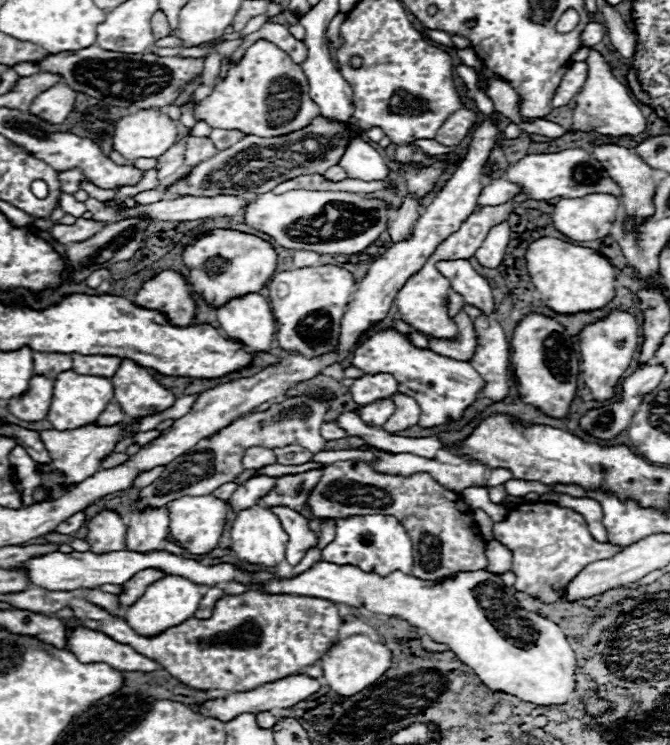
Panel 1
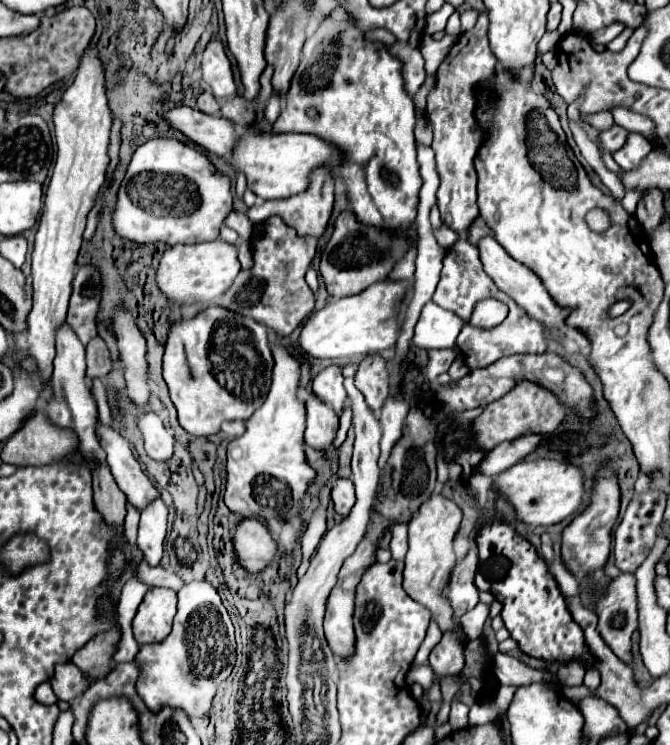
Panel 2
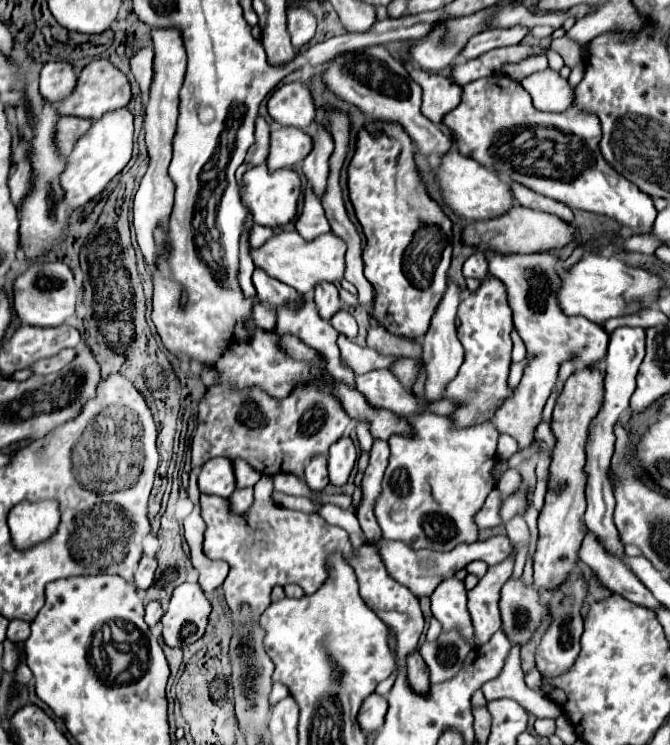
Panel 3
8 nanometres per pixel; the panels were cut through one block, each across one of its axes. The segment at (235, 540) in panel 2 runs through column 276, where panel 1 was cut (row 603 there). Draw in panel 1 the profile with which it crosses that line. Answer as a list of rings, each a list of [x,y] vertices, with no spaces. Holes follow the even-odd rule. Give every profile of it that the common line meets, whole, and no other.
[[[532,502],[512,508],[502,522],[494,524],[494,538],[512,552],[512,572],[516,574],[514,588],[538,596],[544,604],[550,604],[550,588],[560,590],[588,564],[612,558],[620,552],[620,548],[610,542],[596,542],[582,514],[558,506],[556,502]]]

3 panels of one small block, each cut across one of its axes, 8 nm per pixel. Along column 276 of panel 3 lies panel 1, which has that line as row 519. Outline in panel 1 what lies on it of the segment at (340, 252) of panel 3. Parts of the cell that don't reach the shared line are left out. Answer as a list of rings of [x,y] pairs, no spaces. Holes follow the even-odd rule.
[[[250,506],[242,512],[236,514],[234,522],[232,522],[232,550],[236,552],[236,556],[248,564],[256,564],[262,568],[274,568],[276,564],[280,564],[286,556],[286,542],[288,542],[288,534],[284,532],[280,518],[276,518],[276,514],[272,514],[272,510],[264,508],[264,506]]]

